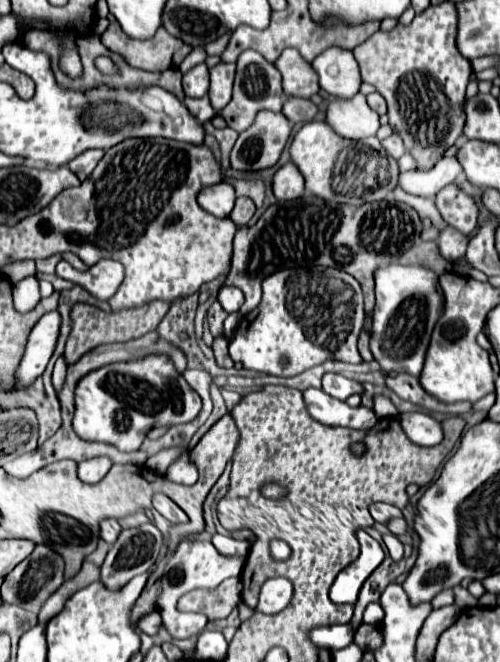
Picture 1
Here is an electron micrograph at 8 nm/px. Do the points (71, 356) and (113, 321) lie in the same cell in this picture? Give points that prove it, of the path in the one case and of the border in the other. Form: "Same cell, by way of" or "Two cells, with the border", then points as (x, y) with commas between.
Same cell, by way of (72, 356)

